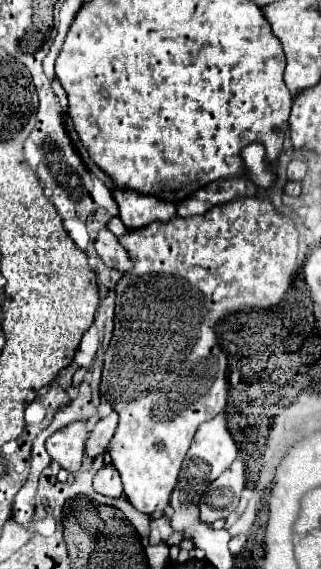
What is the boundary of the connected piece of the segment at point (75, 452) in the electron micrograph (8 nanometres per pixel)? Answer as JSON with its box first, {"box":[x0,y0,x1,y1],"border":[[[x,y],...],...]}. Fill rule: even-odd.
{"box":[47,421,87,473],"border":[[[75,421],[75,423],[69,423],[67,427],[55,431],[47,439],[47,453],[63,469],[73,473],[81,467],[85,441],[87,441],[87,425],[85,425],[85,421]]]}

